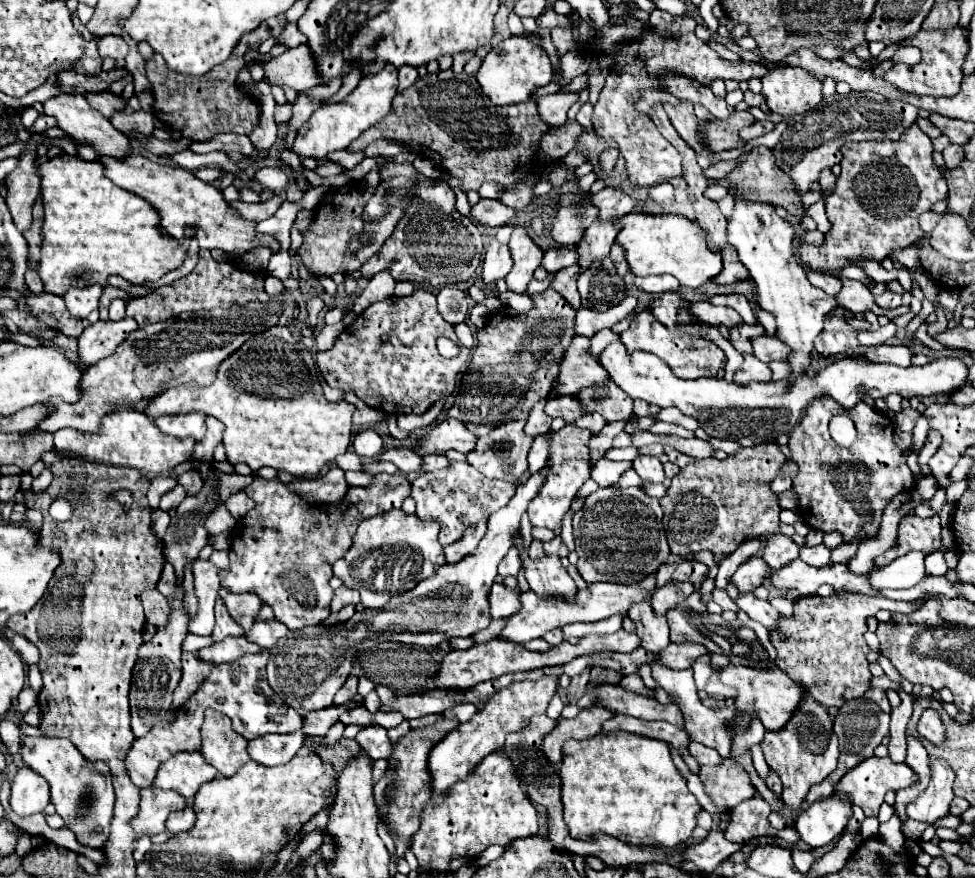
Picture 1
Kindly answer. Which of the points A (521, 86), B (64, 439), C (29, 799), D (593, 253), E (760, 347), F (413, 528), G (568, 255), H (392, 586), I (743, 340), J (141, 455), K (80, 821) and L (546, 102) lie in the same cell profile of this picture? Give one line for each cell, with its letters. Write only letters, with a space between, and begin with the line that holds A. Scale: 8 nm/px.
A
B J
C
D
E
F H
G
I
K
L

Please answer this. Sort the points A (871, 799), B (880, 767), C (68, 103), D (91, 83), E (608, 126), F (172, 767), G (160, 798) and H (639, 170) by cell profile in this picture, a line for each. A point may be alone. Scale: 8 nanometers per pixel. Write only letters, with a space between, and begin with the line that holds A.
A B
C
D
E H
F
G

